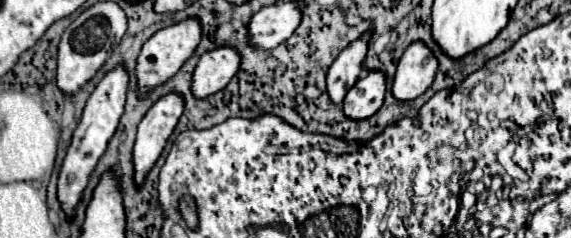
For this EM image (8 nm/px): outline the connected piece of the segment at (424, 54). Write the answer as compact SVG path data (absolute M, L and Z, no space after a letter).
M418 40L412 42L398 62L392 94L398 100L414 100L424 94L438 72L438 60L430 48Z

